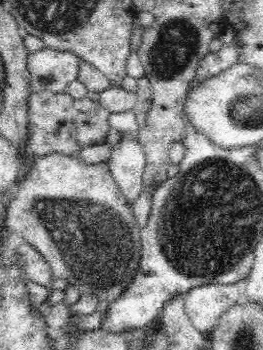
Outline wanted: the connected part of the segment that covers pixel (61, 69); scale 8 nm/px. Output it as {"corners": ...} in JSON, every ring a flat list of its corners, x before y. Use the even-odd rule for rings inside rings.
{"corners":[[50,48,30,54,27,61,29,91,65,92,68,85,77,77,77,68,81,61,73,53]]}

